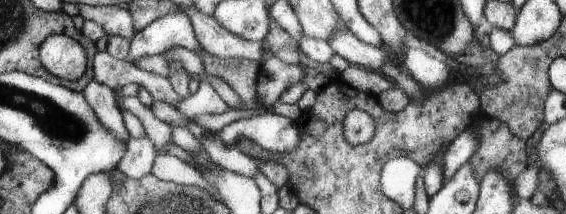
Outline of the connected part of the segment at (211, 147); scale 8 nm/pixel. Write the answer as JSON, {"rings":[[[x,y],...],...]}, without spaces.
{"rings":[[[207,132],[203,134],[202,148],[209,156],[210,162],[224,170],[253,180],[260,172],[258,162],[253,157],[237,148],[222,145],[218,140],[212,139]]]}

